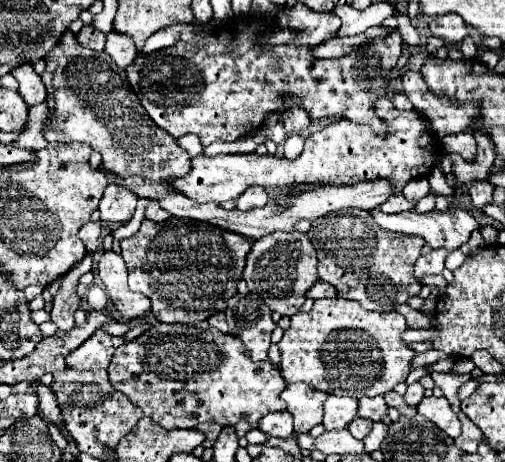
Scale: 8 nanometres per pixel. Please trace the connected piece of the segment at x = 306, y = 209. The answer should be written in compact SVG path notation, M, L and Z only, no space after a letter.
M114 179L114 183L118 185L124 185L128 187L130 191L134 191L138 197L152 197L152 199L158 199L162 209L166 209L170 215L174 217L188 217L188 219L196 219L196 221L206 221L206 223L212 223L212 225L218 225L222 229L228 229L228 231L236 231L236 233L242 233L250 239L260 239L268 233L274 233L274 231L294 231L294 225L298 221L314 221L316 217L320 215L326 215L330 211L340 211L340 209L352 209L352 207L358 207L358 209L376 209L378 205L382 205L390 195L392 195L392 189L388 189L388 181L374 181L374 183L356 183L356 185L330 185L330 183L322 183L318 187L312 187L308 191L300 191L300 193L288 193L284 199L286 199L286 205L280 205L280 203L274 203L274 201L268 201L266 207L260 207L260 209L250 209L250 211L238 211L238 209L224 209L220 207L218 203L214 201L208 201L208 203L196 203L196 201L190 201L186 195L182 193L168 193L164 189L166 181L160 181L160 183L150 183L150 181L120 181L120 179Z

